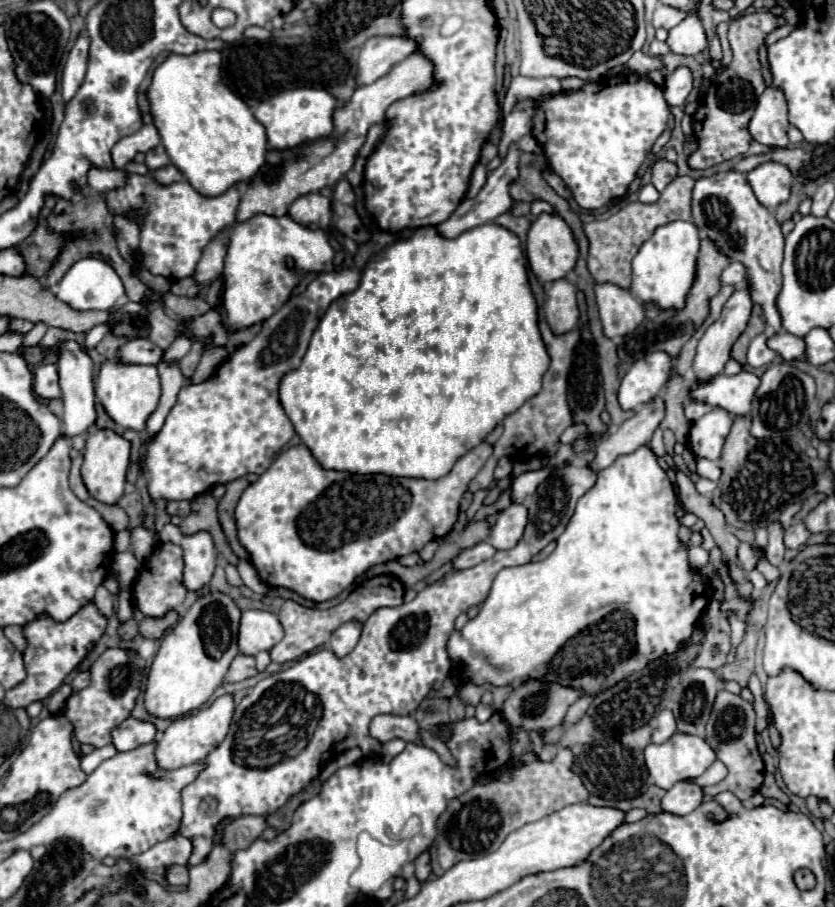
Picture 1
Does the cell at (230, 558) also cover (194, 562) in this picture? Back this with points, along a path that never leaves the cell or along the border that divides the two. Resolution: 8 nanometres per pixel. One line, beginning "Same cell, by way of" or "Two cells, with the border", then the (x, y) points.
Two cells, with the border (178, 525), (180, 531), (184, 533), (185, 536), (192, 536), (194, 533), (197, 532), (208, 532), (212, 536), (215, 548), (218, 550), (219, 560)

